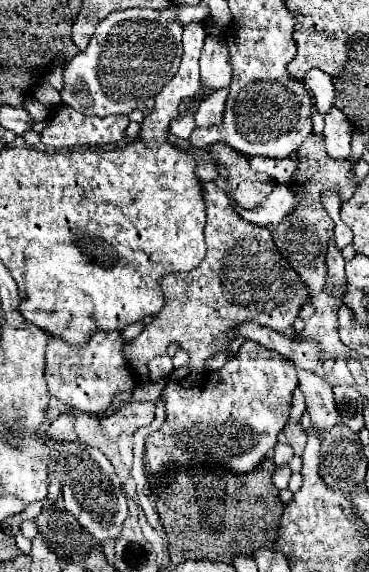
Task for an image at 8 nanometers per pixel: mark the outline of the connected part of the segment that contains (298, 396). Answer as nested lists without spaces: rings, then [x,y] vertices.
[[[295,389],[295,393],[293,393],[293,405],[291,405],[291,417],[293,419],[301,419],[303,411],[305,411],[305,397],[303,397],[303,393],[299,389]]]

